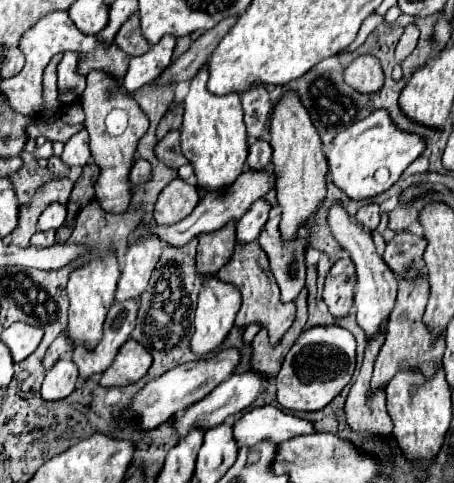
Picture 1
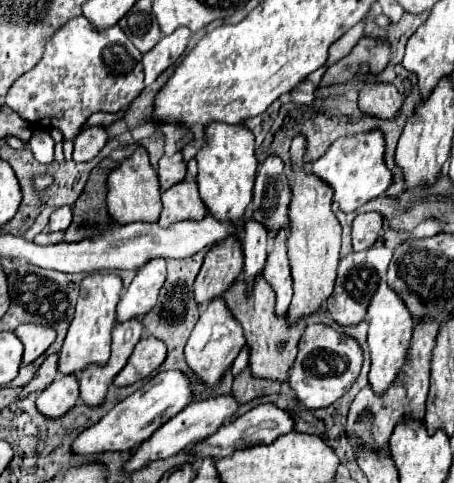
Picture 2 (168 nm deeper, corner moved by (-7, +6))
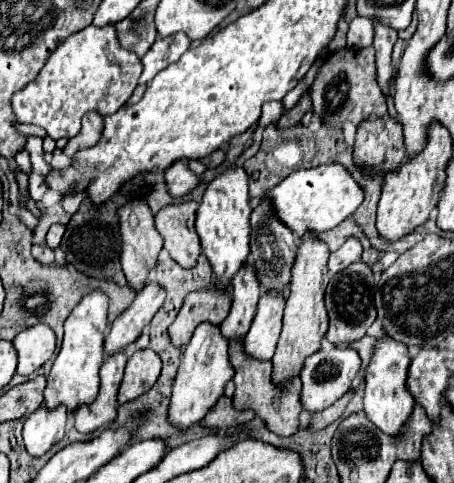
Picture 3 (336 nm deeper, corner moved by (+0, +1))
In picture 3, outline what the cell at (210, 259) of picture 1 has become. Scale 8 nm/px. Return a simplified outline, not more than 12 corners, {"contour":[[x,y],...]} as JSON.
{"contour":[[230,290],[190,292],[168,328],[176,348],[198,324],[220,326],[230,312]]}

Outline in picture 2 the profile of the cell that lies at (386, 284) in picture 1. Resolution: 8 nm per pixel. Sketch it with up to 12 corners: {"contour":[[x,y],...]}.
{"contour":[[385,281],[371,305],[369,383],[385,393],[405,361],[415,323]]}

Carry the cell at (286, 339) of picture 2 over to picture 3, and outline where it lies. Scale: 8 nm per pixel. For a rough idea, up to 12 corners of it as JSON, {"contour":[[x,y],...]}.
{"contour":[[230,344],[234,406],[278,436],[300,428],[300,378],[284,388],[272,364]]}

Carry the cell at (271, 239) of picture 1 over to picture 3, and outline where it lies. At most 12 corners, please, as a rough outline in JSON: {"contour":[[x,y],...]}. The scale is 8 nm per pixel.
{"contour":[[262,292],[244,340],[250,358],[272,360],[284,298]]}

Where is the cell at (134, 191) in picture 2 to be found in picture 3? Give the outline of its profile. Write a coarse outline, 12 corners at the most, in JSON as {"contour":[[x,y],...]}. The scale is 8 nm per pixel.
{"contour":[[146,200],[120,208],[122,272],[140,292],[164,242]]}

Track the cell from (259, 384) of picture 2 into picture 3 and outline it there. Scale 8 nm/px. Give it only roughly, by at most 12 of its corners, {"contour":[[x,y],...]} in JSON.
{"contour":[[222,396],[202,420],[204,428],[236,428],[254,418]]}

